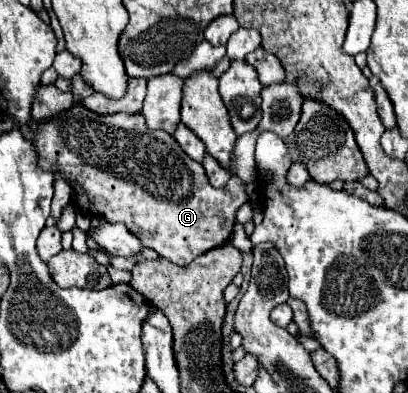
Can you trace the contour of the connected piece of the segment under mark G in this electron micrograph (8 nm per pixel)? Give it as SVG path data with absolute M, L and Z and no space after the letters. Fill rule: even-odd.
M74 105L66 113L36 125L34 133L40 165L44 169L52 169L72 185L74 205L80 211L86 215L100 213L112 223L122 221L144 247L154 249L160 257L176 265L190 265L194 257L224 245L224 239L230 239L232 235L236 209L250 199L248 193L244 195L246 185L238 177L232 177L228 185L214 189L208 183L204 167L198 161L192 161L172 135L148 129L142 115L96 115L82 105Z

